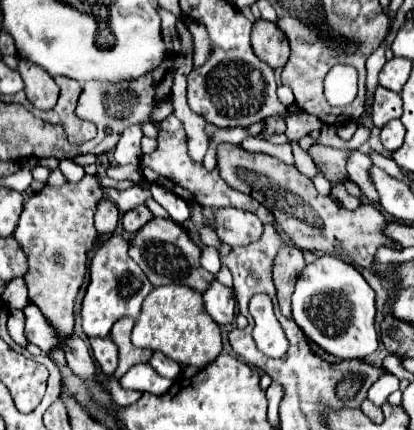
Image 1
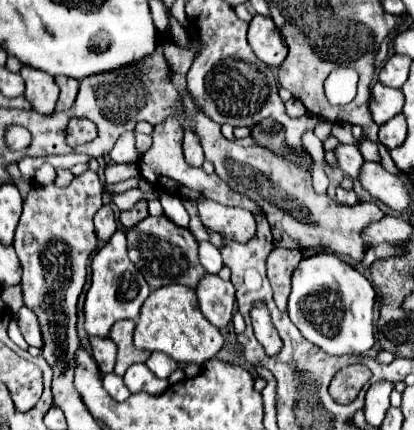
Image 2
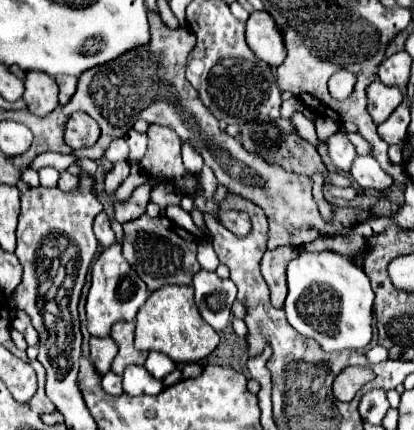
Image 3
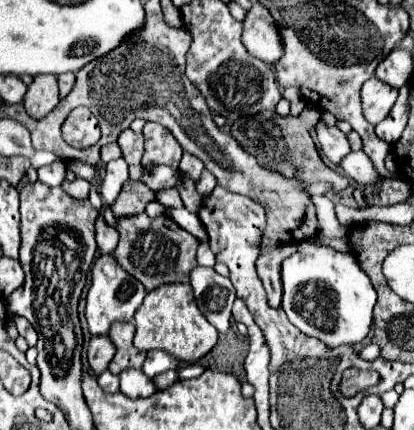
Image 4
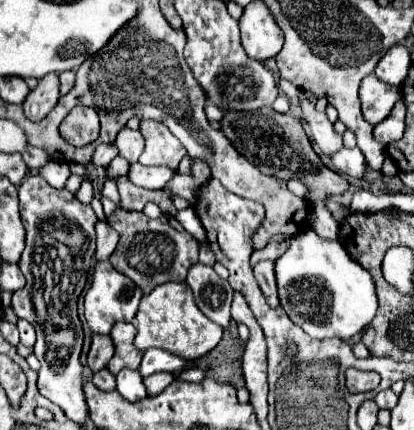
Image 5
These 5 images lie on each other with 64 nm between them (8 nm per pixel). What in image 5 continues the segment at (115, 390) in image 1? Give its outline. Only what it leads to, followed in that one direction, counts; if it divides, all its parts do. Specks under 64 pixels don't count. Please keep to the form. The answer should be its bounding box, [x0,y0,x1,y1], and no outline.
[92,368,116,392]

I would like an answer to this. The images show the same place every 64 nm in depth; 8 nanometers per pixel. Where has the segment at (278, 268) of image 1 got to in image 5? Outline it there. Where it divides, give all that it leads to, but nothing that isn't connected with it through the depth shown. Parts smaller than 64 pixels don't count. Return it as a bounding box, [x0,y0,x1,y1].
[254,260,278,308]

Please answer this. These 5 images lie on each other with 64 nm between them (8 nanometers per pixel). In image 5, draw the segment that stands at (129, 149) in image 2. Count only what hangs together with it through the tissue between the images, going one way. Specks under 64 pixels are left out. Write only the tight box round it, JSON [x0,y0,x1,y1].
[94,144,118,166]

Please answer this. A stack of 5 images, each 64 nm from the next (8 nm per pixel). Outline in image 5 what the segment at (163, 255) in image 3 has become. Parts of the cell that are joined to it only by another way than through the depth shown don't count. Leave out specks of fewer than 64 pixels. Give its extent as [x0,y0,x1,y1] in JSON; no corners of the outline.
[108,208,198,294]

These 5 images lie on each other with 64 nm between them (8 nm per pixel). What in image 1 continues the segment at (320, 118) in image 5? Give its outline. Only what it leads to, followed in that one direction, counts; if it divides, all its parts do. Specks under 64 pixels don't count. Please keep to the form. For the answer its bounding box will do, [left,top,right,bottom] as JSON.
[348,150,380,206]

